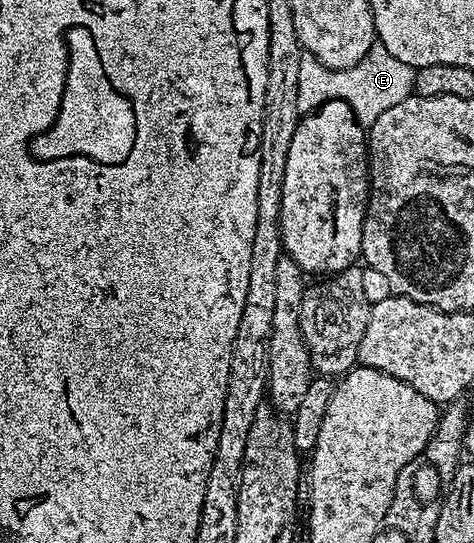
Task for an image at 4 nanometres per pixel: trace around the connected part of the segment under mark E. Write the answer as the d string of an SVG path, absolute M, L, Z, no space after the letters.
M381 46L370 48L365 58L351 68L329 68L321 64L311 52L303 52L300 58L300 82L296 85L296 106L299 113L309 114L330 100L343 100L348 102L348 106L353 110L358 123L362 125L363 129L368 130L376 122L376 118L380 118L380 114L384 114L384 110L392 110L392 106L396 106L399 102L404 102L408 97L415 95L415 71L415 68L408 66L406 60L392 58L392 54L388 54L388 50Z

